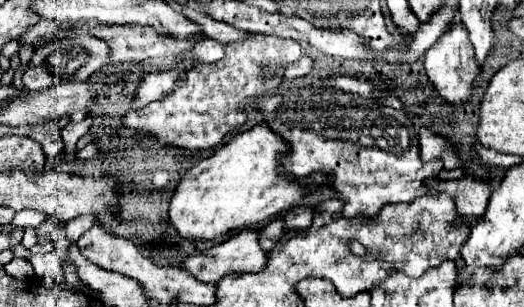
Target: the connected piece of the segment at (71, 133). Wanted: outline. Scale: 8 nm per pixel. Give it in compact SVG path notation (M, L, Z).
M93 112L89 113L89 116L82 122L69 122L61 131L61 138L63 139L64 148L64 159L71 161L76 158L75 148L77 141L84 134L86 134L92 126L96 115Z

